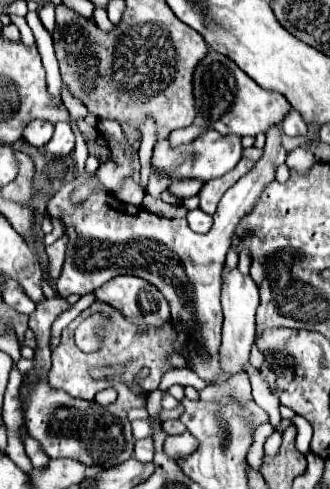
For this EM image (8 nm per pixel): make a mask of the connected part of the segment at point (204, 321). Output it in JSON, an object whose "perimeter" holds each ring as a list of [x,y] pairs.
{"perimeter":[[[72,124],[72,130],[76,132],[74,156],[78,176],[74,182],[62,186],[62,190],[48,202],[48,214],[64,222],[66,234],[70,238],[66,262],[60,278],[56,280],[58,294],[62,298],[68,298],[70,294],[86,294],[100,288],[104,282],[118,274],[134,274],[142,276],[144,280],[150,280],[166,296],[172,310],[172,318],[180,320],[182,328],[188,332],[186,350],[192,360],[192,370],[204,380],[210,380],[212,384],[226,382],[228,376],[222,376],[222,370],[218,368],[222,332],[220,274],[240,220],[254,210],[260,200],[260,194],[274,180],[276,168],[286,162],[287,151],[280,144],[282,130],[270,128],[270,132],[266,134],[262,158],[220,198],[218,210],[214,214],[214,226],[208,234],[192,232],[186,218],[162,218],[142,210],[140,206],[124,204],[114,196],[106,196],[104,192],[98,192],[98,196],[92,196],[84,204],[70,204],[70,192],[92,178],[84,172],[84,162],[88,158],[86,144],[76,124]]]}

